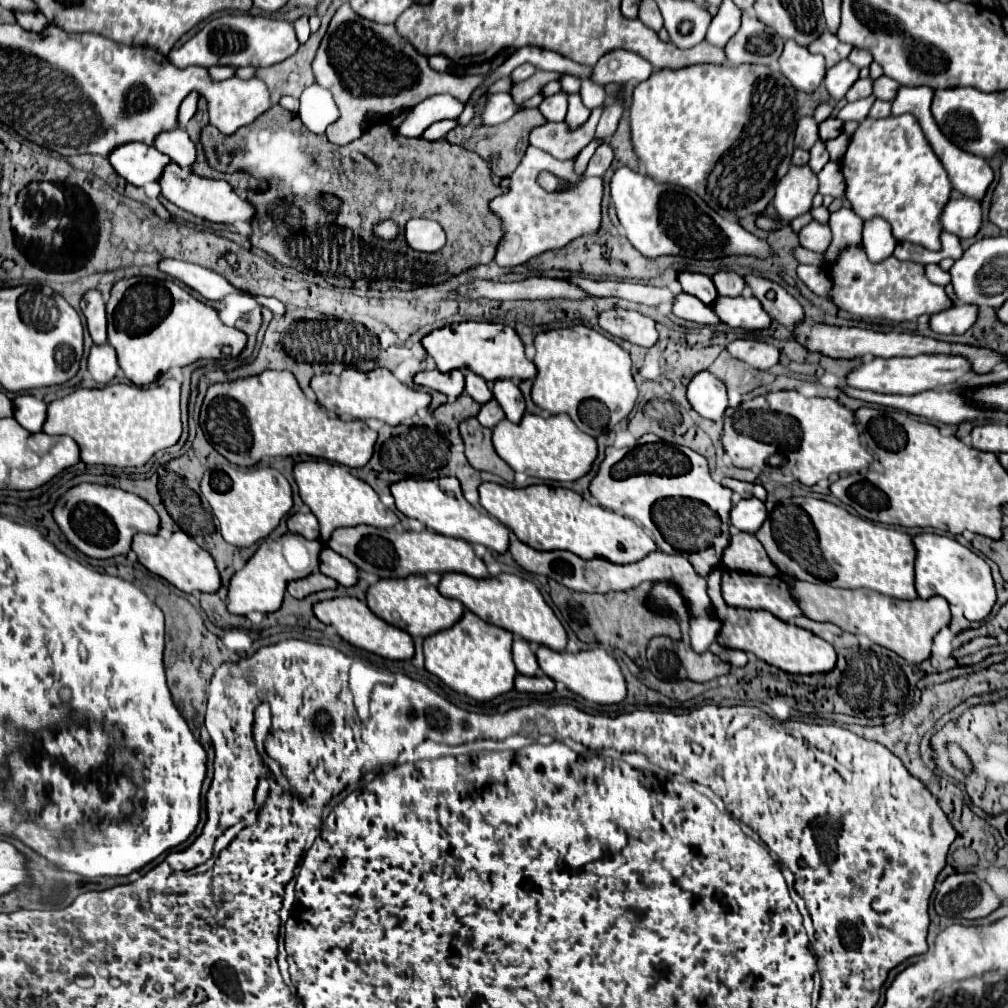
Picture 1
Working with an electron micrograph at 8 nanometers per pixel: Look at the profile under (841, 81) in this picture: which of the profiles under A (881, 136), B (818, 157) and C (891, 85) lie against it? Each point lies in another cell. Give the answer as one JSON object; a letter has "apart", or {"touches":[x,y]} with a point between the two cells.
{"A":"apart","B":"apart","C":"apart"}

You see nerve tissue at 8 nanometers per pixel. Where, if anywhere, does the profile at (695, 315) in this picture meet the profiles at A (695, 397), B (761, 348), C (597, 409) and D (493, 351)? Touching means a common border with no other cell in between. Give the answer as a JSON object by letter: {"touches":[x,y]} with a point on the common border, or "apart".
{"A":"apart","B":"apart","C":"apart","D":"apart"}

